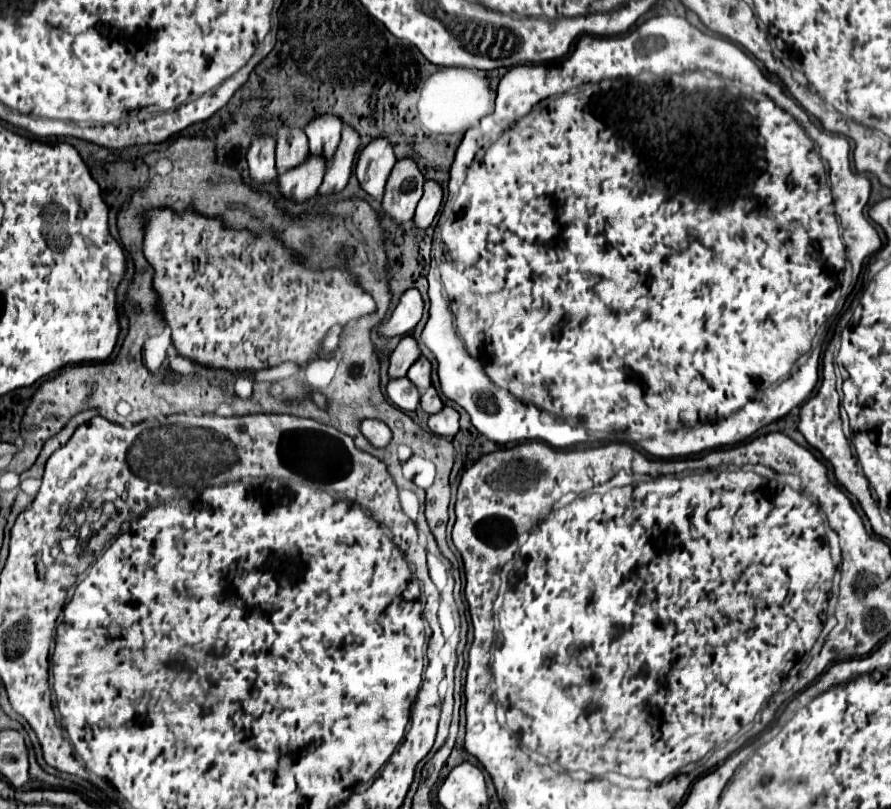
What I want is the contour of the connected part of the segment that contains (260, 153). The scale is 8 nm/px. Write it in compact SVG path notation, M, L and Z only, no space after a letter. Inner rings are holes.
M259 134L247 150L247 162L249 162L249 172L253 180L267 182L277 178L275 138L271 134Z

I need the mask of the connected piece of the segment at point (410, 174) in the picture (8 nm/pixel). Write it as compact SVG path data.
M399 158L389 174L383 208L395 222L407 222L413 218L415 206L423 194L423 174L409 158Z

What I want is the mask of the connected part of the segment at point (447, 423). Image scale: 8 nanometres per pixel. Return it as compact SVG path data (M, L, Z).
M445 406L441 412L431 414L429 428L431 428L431 432L435 432L439 436L453 438L459 432L459 412L455 408Z

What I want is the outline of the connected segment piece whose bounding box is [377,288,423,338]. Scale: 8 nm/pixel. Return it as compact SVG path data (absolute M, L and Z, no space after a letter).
M411 288L399 298L399 302L393 308L391 316L385 322L381 322L377 330L387 338L405 336L409 330L413 330L417 326L421 316L423 316L421 294L419 294L419 290Z

